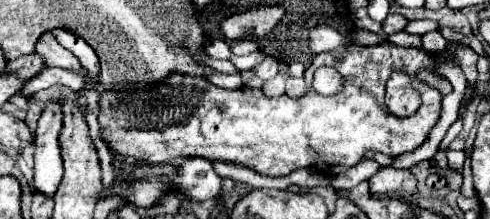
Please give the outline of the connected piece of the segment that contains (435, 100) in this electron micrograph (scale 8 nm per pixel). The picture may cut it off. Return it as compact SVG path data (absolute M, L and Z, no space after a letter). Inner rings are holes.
M388 41L374 45L374 47L358 47L358 45L338 47L334 51L326 51L314 57L312 65L306 69L308 93L300 99L290 99L288 95L266 97L262 89L252 89L252 87L240 87L240 89L228 91L212 83L208 85L208 81L202 77L190 77L190 75L176 73L176 75L168 75L168 79L162 79L160 83L154 83L152 87L146 87L146 89L136 89L136 91L102 89L98 123L100 123L102 139L108 143L108 147L118 155L134 157L138 163L160 165L160 163L172 163L178 157L196 155L196 157L204 157L210 161L238 163L238 165L254 169L260 175L272 175L272 177L290 175L292 171L302 169L302 167L314 167L326 175L338 175L338 171L350 169L356 163L360 163L366 151L370 149L378 153L386 153L390 157L398 157L402 153L414 151L426 141L430 129L438 123L442 95L414 77L416 71L422 67L436 73L436 63L434 63L432 53L418 51L412 47L398 47ZM322 65L334 67L344 77L342 93L326 97L312 89L314 71ZM396 69L406 71L412 77L414 87L422 93L422 105L418 113L406 119L394 117L384 107L386 81L388 81L390 71L396 71ZM218 103L224 103L226 109L220 111L216 107Z

